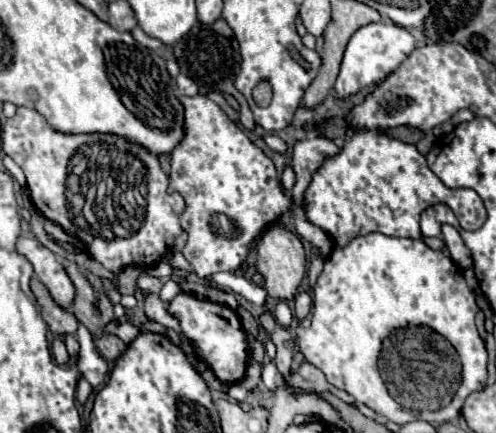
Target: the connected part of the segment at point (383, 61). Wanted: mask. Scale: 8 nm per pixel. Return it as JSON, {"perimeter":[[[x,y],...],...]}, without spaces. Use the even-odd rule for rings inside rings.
{"perimeter":[[[389,22],[361,26],[347,44],[347,50],[341,62],[341,72],[335,82],[335,96],[339,100],[345,100],[351,94],[357,94],[365,88],[381,84],[391,72],[395,72],[401,66],[403,60],[407,60],[413,48],[415,48],[415,38],[401,26],[389,24]]]}

